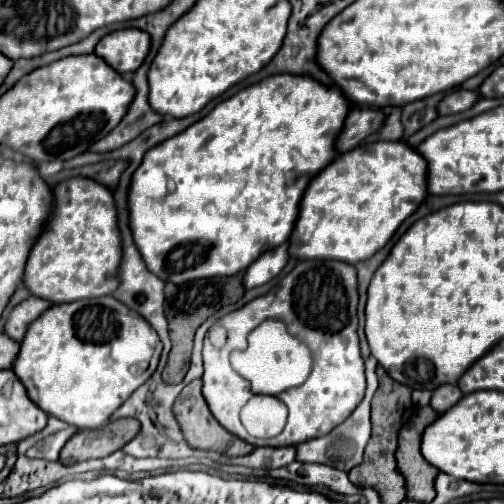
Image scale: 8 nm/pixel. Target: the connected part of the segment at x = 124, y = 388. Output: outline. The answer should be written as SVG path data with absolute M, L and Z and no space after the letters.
M113 296L75 300L69 304L53 304L27 330L21 352L13 364L17 378L25 384L29 398L47 414L75 426L99 428L109 422L111 414L141 386L157 368L157 348L161 340L157 332L139 314Z

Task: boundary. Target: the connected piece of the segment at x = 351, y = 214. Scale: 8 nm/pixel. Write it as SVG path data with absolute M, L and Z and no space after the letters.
M401 140L361 144L337 156L305 190L289 254L297 260L333 258L349 264L371 258L425 200L425 176L425 158Z

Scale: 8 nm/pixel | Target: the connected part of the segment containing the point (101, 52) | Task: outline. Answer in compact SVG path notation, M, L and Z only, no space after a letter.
M125 28L101 38L95 48L95 54L101 56L119 74L129 74L143 64L149 46L151 42L145 30Z

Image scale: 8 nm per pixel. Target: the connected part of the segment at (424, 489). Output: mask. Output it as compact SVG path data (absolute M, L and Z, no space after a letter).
M431 406L419 408L419 412L411 418L407 426L399 432L399 448L397 448L397 466L407 480L407 498L417 502L431 502L435 498L435 478L439 470L425 462L421 456L421 436L423 430L439 418Z

